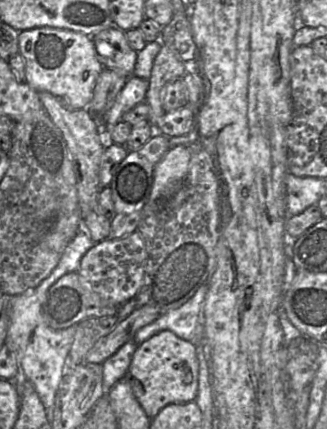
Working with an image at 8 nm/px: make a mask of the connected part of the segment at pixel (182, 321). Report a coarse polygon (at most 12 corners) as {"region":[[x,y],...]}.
{"region":[[206,282],[183,305],[162,313],[133,337],[139,346],[169,330],[195,343]]}

